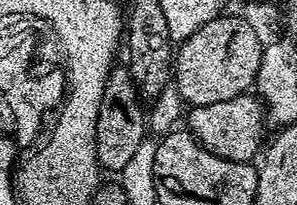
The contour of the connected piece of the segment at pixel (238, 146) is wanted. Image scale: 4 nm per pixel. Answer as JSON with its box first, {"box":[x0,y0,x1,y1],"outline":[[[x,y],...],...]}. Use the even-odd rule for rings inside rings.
{"box":[187,94,267,164],"outline":[[[246,94],[227,98],[227,102],[211,102],[211,106],[190,107],[187,112],[188,131],[211,154],[227,158],[231,162],[244,164],[252,161],[253,155],[263,148],[261,135],[267,129],[267,117],[264,107],[256,95]]]}

